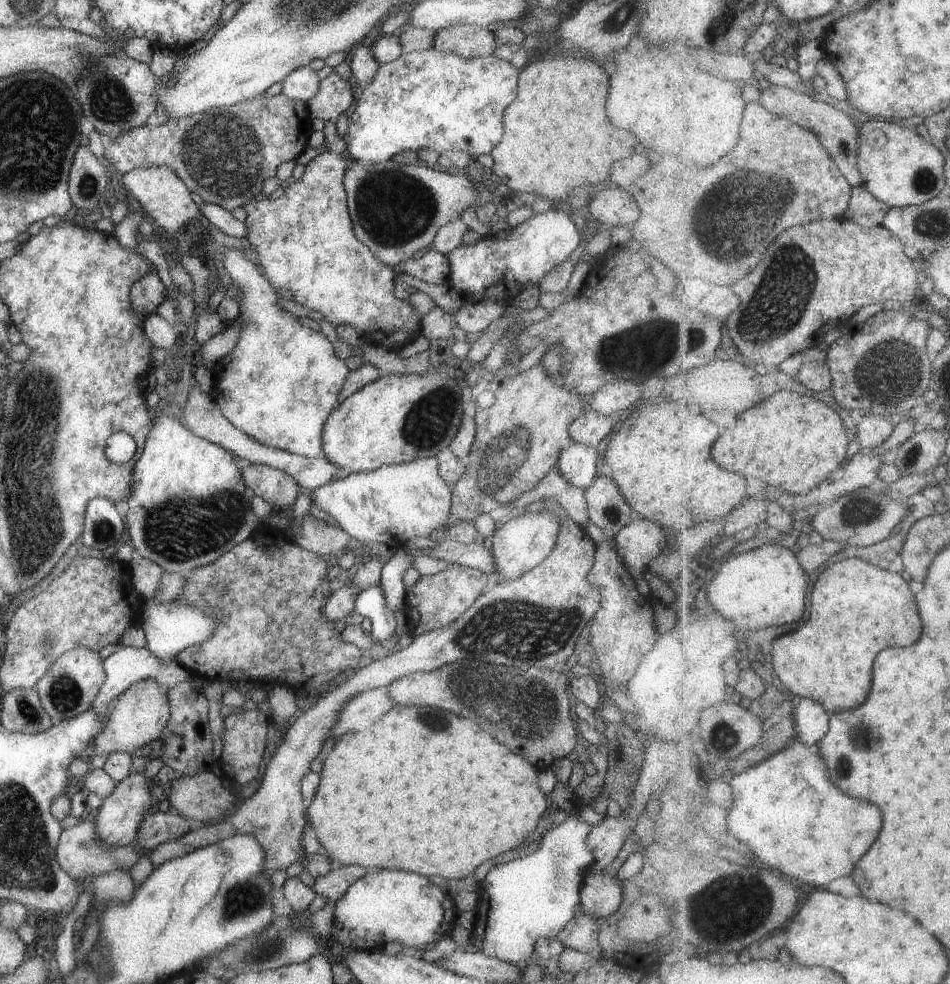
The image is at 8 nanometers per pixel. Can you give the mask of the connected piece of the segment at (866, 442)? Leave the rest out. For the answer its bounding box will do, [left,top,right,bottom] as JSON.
[855,414,896,450]

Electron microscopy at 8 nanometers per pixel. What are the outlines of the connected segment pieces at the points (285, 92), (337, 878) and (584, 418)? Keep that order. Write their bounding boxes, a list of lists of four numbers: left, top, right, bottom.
[[281,65,320,103],[311,866,368,902],[567,408,616,447]]

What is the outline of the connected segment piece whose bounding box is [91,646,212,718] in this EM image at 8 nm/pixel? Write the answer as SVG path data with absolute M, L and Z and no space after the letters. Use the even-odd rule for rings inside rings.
M117 647L112 654L103 660L102 666L104 669L105 680L103 680L103 684L99 686L99 690L97 690L97 694L95 694L95 698L93 698L93 701L91 702L91 710L93 710L99 718L103 718L103 716L108 714L108 709L115 699L115 696L119 692L122 692L129 684L137 682L137 680L153 678L154 680L157 680L159 684L169 687L182 681L193 680L193 682L196 682L201 689L204 689L212 683L209 680L201 680L201 678L197 678L194 674L189 674L185 668L181 668L175 661L167 662L167 664L159 662L159 660L157 660L153 654L150 654L145 647Z

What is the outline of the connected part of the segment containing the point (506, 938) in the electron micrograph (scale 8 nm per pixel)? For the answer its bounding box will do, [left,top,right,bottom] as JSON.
[470,804,593,965]

